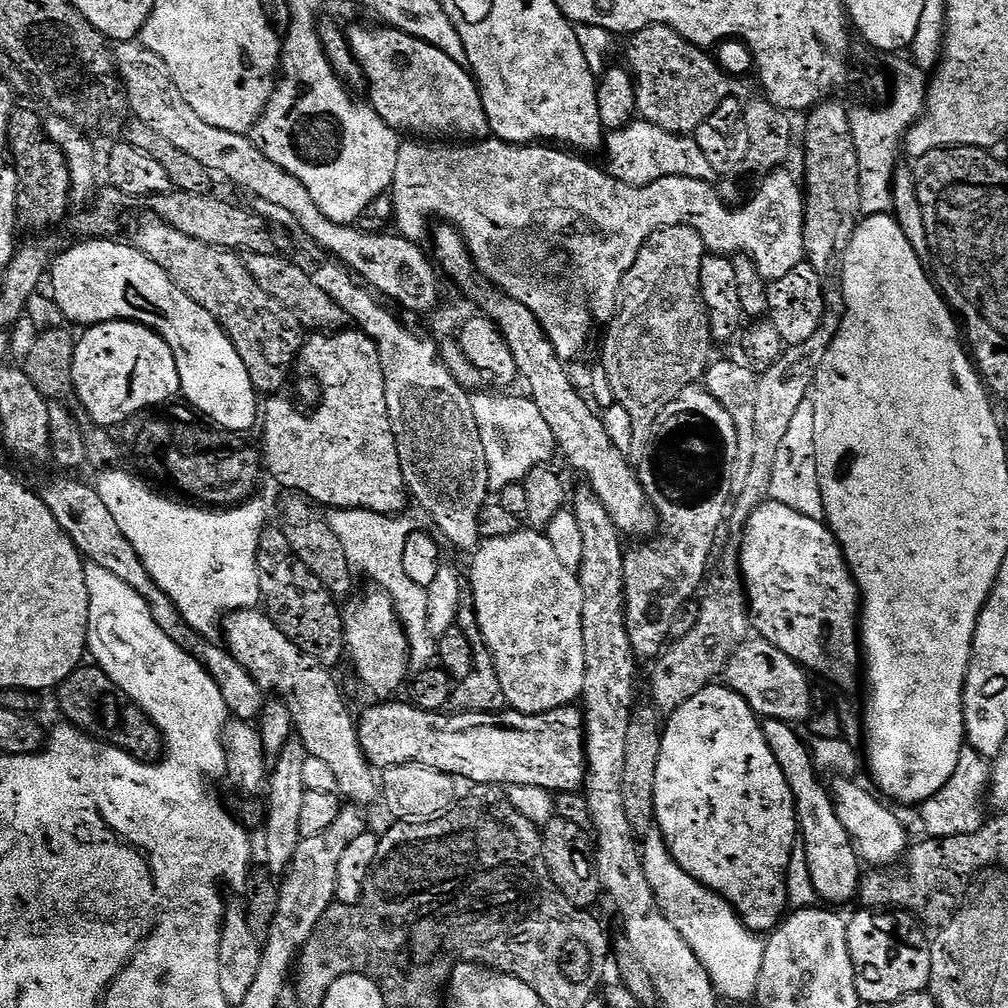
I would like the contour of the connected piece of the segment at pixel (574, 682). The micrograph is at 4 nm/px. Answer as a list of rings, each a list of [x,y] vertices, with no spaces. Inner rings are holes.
[[[521,530],[504,538],[490,538],[475,549],[470,581],[477,607],[478,622],[482,634],[498,670],[498,682],[502,682],[502,694],[507,707],[513,712],[533,716],[549,712],[579,701],[586,682],[586,650],[578,638],[578,625],[582,618],[582,586],[579,575],[573,569],[562,566],[554,546],[540,530]],[[551,620],[560,623],[561,644],[551,644]]]

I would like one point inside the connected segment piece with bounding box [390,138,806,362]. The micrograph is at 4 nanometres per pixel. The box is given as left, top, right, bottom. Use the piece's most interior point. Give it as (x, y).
(557, 234)

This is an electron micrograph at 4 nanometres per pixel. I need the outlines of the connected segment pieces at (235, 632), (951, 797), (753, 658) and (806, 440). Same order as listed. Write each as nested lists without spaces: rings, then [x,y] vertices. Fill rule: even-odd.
[[[259,607],[237,608],[235,612],[228,613],[222,620],[222,632],[223,628],[222,640],[228,653],[246,666],[250,678],[254,678],[265,693],[275,694],[284,701],[292,715],[295,735],[300,737],[309,757],[313,761],[321,760],[332,771],[336,779],[335,791],[356,806],[372,804],[376,796],[378,800],[377,773],[364,755],[356,733],[358,724],[354,712],[352,716],[332,677],[333,673],[322,662],[310,658],[310,654],[294,646],[294,642],[278,630],[267,611]]]
[[[966,744],[959,752],[958,766],[951,774],[949,782],[937,794],[924,801],[920,806],[925,835],[931,839],[956,837],[958,834],[976,832],[986,822],[987,789],[991,783],[991,765],[987,757],[978,754],[971,745]]]
[[[759,638],[744,640],[722,673],[723,683],[738,693],[757,717],[778,719],[791,726],[799,726],[812,712],[812,684],[808,679],[809,673],[790,654],[782,654],[778,646]]]
[[[809,398],[798,406],[794,419],[786,429],[786,438],[782,438],[782,446],[778,446],[778,458],[774,458],[774,470],[770,478],[769,497],[785,506],[798,511],[806,518],[824,520],[824,503],[822,490],[818,482],[818,466],[816,465],[816,443],[814,442],[814,406],[815,399]]]

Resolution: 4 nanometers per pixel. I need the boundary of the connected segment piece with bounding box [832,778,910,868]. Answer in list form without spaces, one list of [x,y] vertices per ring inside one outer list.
[[[840,778],[832,786],[834,806],[838,819],[855,843],[859,857],[874,868],[888,868],[895,865],[906,853],[910,839],[901,820],[874,795],[870,794],[858,781]]]

